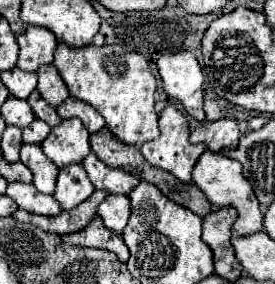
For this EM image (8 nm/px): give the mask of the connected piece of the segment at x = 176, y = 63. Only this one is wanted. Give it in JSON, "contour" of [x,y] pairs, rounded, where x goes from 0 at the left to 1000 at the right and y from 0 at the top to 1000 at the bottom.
{"contour":[[[662,180],[633,194],[589,194],[567,229],[596,292],[596,320],[647,349],[691,412],[742,426],[742,264],[713,201],[691,180]]]}

